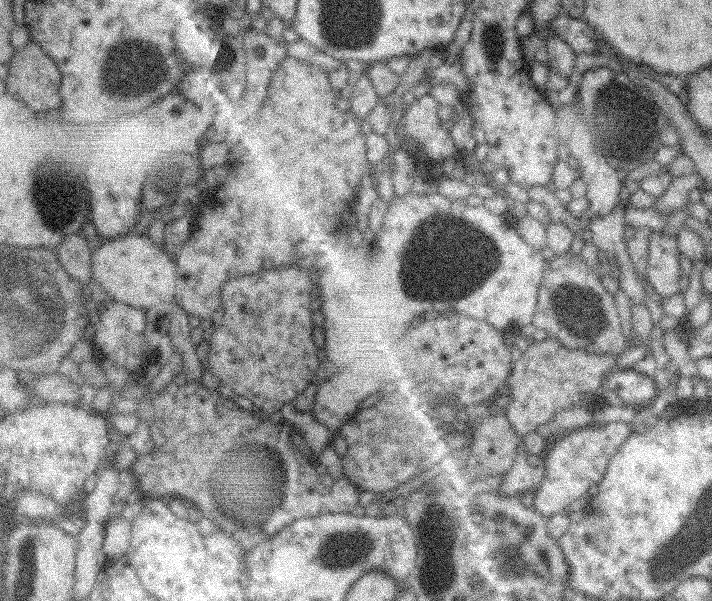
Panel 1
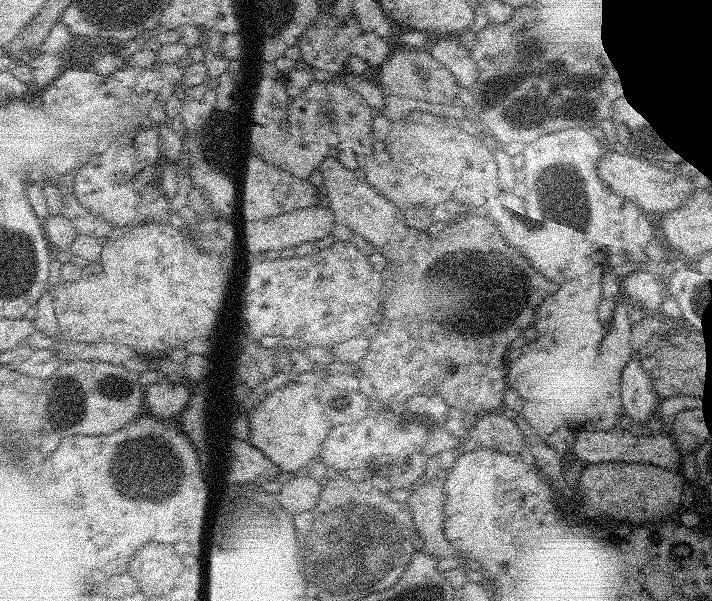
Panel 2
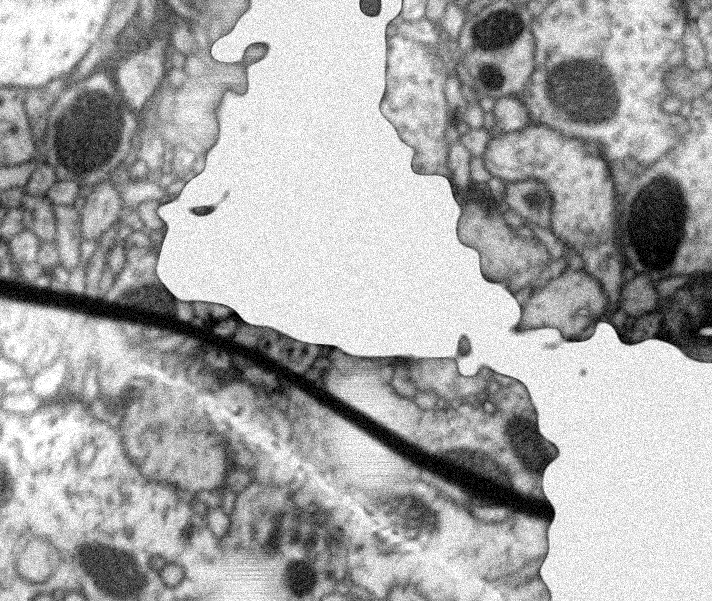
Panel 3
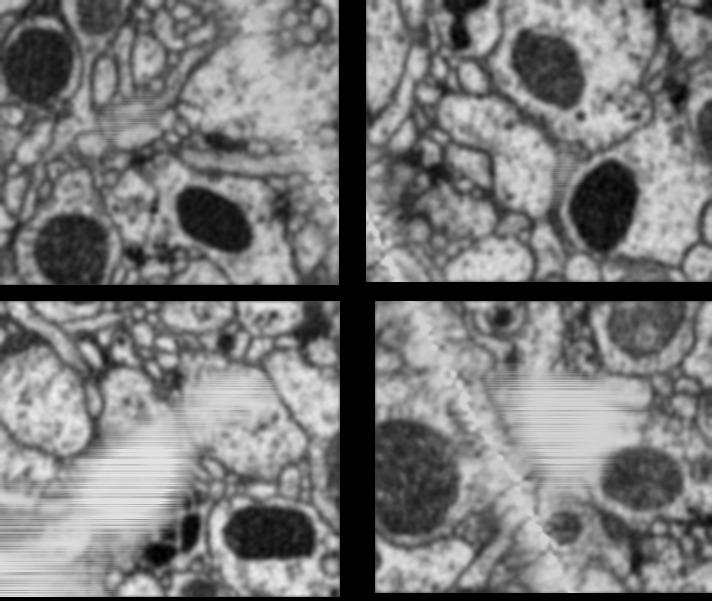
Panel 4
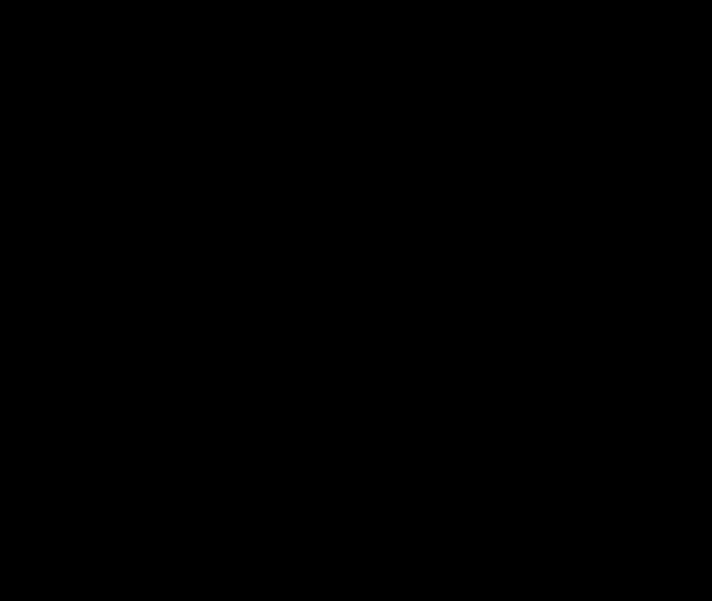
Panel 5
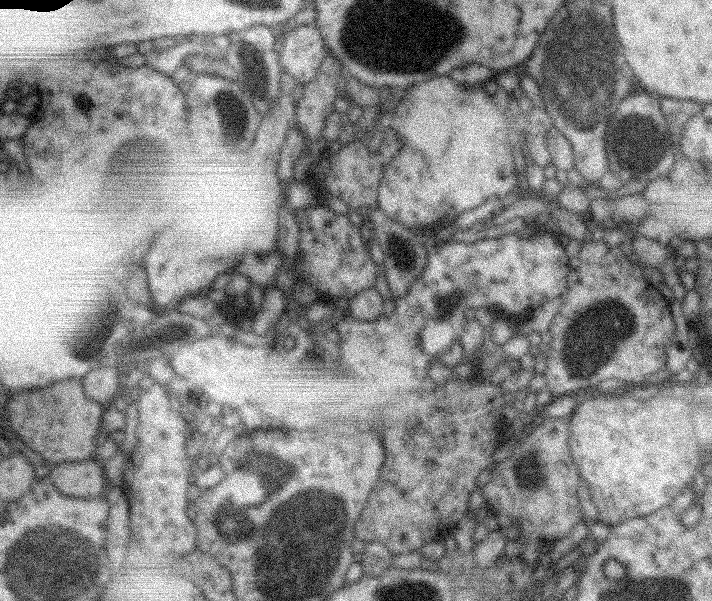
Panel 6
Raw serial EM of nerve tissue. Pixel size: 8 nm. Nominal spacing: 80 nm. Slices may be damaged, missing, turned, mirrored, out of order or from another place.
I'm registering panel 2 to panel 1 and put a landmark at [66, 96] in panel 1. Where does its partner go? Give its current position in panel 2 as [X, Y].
[171, 529]

